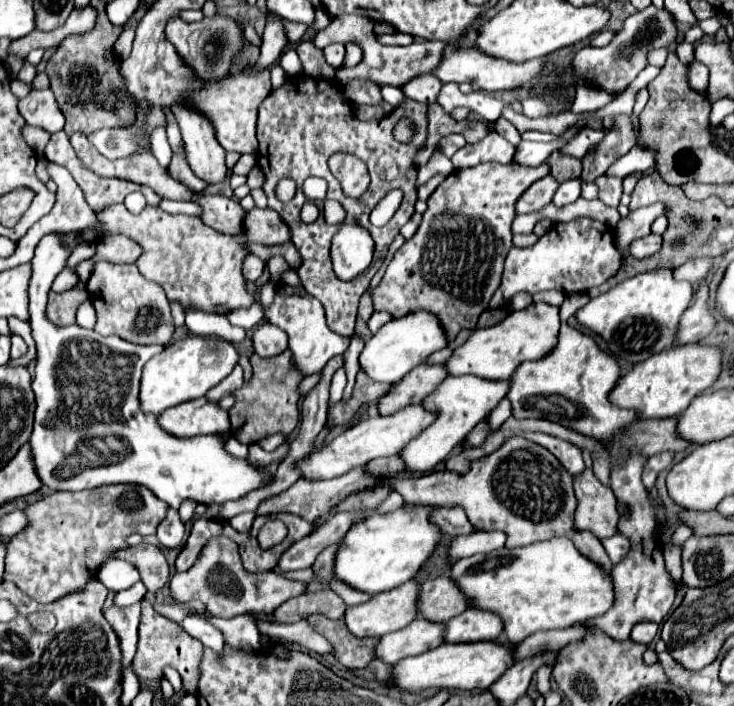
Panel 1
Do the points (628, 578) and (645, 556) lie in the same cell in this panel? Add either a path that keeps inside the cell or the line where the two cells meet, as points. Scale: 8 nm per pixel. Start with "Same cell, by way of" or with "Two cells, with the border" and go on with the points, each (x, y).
Same cell, by way of (630, 580)

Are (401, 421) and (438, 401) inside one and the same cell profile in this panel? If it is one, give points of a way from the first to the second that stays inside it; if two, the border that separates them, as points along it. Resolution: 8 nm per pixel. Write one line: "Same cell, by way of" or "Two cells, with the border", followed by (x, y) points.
Two cells, with the border (402, 449), (435, 420), (435, 413), (425, 409), (421, 403)

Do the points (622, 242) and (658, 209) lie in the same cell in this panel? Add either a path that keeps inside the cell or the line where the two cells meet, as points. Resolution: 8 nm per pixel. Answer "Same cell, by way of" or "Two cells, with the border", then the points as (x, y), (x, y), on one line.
Same cell, by way of (624, 238)

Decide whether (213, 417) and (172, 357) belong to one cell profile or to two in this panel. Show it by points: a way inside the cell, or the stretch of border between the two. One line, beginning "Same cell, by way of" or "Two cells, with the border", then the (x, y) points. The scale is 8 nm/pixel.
Two cells, with the border (157, 415), (160, 415), (164, 410), (172, 406), (204, 397)

